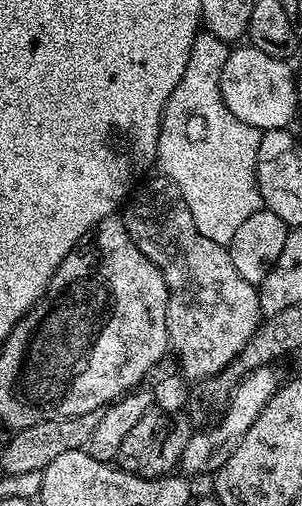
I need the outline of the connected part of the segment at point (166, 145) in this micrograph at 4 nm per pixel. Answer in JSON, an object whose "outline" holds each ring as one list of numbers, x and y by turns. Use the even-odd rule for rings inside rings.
{"outline":[[200,32,189,50,189,64,177,80,177,88,163,109,157,140,157,166,181,192,201,236,230,247,237,228,263,206,255,184,255,161,262,133,245,124,225,108,221,100,221,68,229,53,228,43]]}

